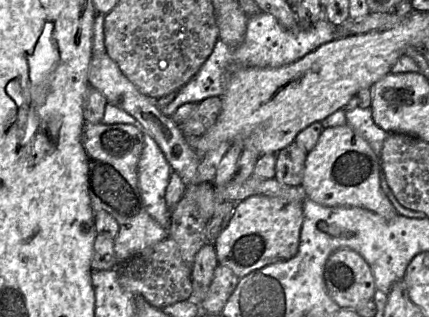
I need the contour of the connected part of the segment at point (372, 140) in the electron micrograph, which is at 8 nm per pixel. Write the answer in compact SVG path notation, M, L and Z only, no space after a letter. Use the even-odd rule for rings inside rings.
M371 106L368 108L357 107L351 111L345 111L346 124L364 138L377 156L380 156L381 149L388 132L378 127L373 118Z

